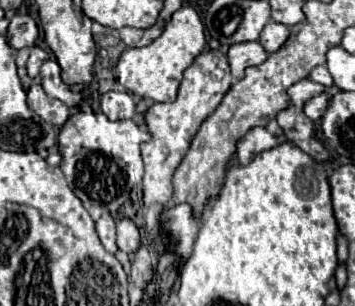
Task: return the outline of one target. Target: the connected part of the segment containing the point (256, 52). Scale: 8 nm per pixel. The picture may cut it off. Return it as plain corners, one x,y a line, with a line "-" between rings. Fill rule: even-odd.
253,40
253,42
239,42
239,44
233,44
229,48
227,58
229,58
231,74
235,78
243,78
243,70
247,66
261,64
267,58
267,52
265,52
265,48
257,40

